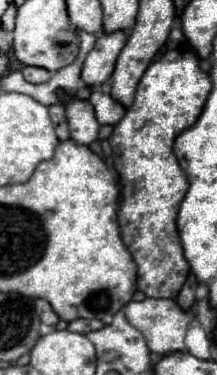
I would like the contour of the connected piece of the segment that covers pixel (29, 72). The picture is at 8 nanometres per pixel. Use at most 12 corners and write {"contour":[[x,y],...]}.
{"contour":[[24,66],[22,74],[32,84],[48,82],[52,76],[38,66]]}

